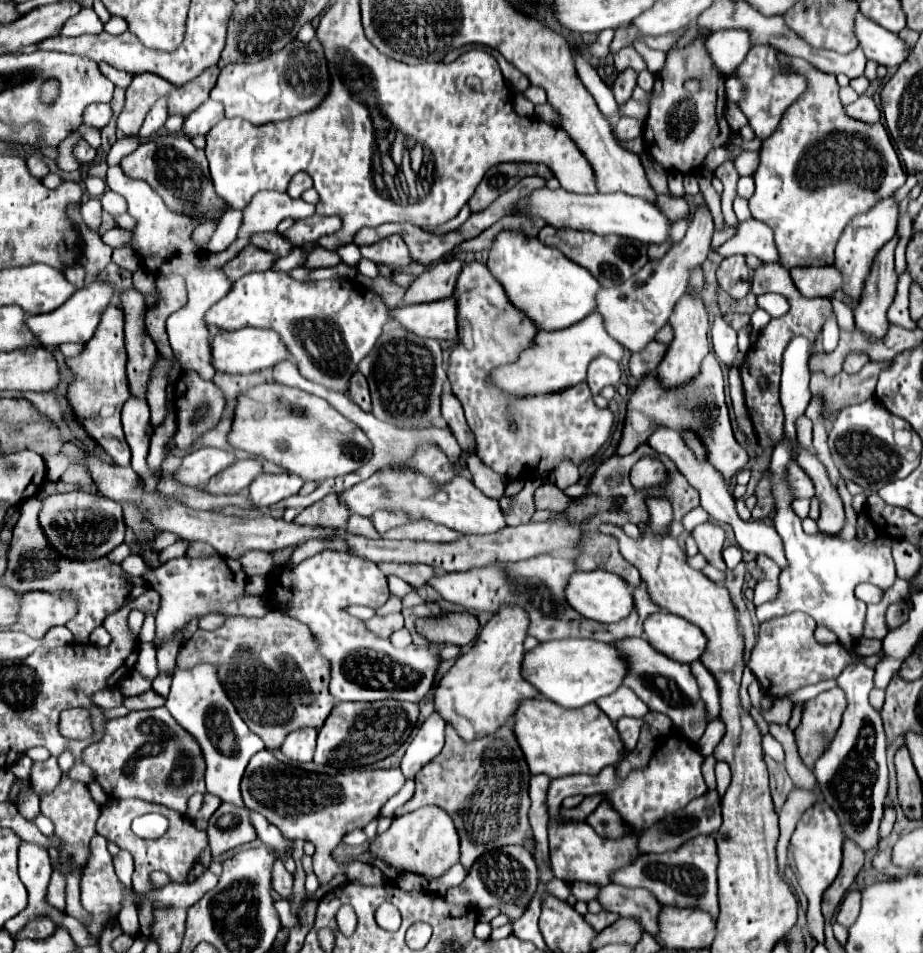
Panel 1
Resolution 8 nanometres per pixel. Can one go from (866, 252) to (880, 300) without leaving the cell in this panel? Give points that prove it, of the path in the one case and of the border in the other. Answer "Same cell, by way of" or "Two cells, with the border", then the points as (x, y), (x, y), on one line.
Two cells, with the border (859, 304), (865, 292), (866, 279), (869, 279), (870, 273), (873, 271), (878, 253), (891, 240)

